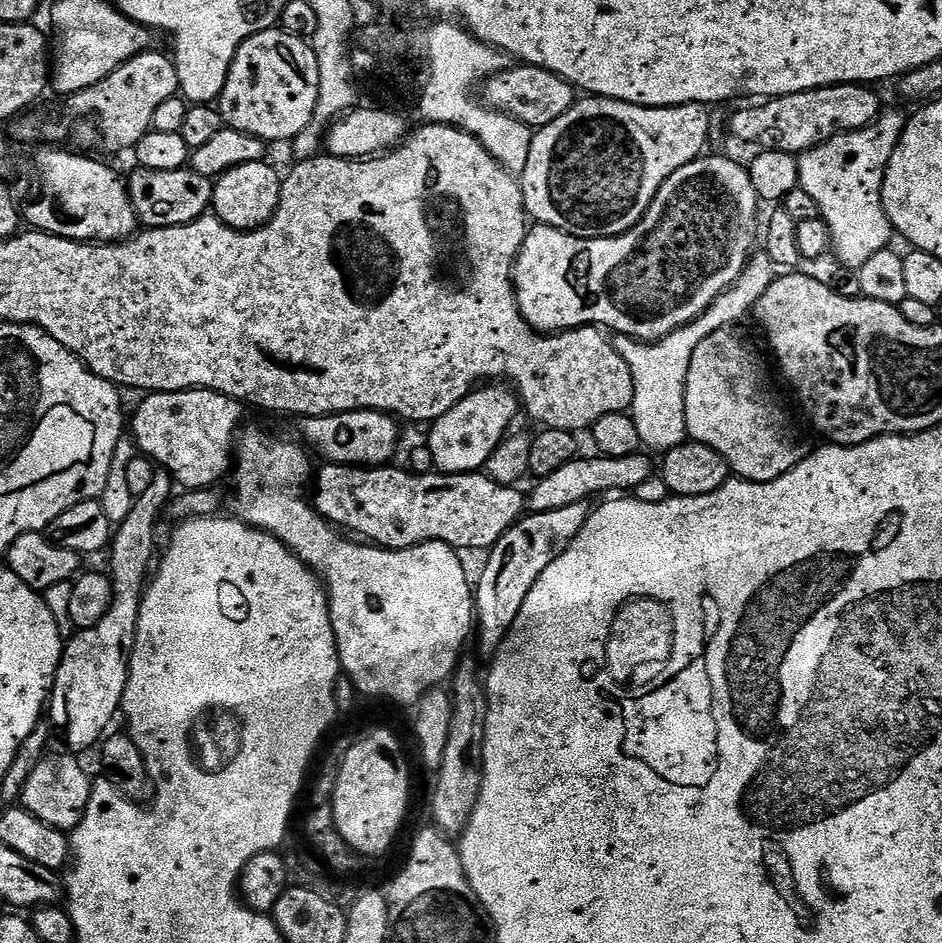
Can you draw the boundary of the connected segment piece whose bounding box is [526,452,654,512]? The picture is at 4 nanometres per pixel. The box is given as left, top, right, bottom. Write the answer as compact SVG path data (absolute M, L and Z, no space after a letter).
M640 452L622 458L601 456L599 454L591 455L586 457L585 460L577 458L566 462L566 466L554 470L554 474L539 477L535 481L536 485L532 488L532 496L530 492L527 497L527 507L532 512L562 510L562 506L583 504L591 501L591 496L600 496L603 492L612 492L608 494L628 494L638 486L642 486L642 482L646 482L646 478L654 475L654 460L652 464L651 458L644 456L645 454Z

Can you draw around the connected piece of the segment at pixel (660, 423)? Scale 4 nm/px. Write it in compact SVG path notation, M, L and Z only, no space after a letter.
M757 250L748 259L744 273L736 279L735 284L727 288L696 320L691 320L681 328L675 328L669 336L651 342L635 340L632 336L621 334L615 337L614 343L618 354L622 354L626 366L630 366L632 371L638 408L640 404L638 423L641 433L664 432L668 428L668 416L683 417L686 410L684 387L690 370L690 358L694 358L694 350L698 350L698 345L706 338L710 338L710 334L723 328L732 328L735 320L742 319L747 312L749 315L762 298L762 294L770 290L777 275L776 263L768 257L767 252Z

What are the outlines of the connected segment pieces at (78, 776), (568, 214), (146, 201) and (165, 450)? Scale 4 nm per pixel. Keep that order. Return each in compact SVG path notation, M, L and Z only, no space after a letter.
M49 754L45 756L42 762L38 762L38 766L34 766L34 774L30 774L30 778L20 795L19 803L30 814L34 814L34 818L46 822L46 826L54 826L59 832L68 834L71 833L73 828L80 825L82 818L86 814L86 806L90 802L94 780L93 777L88 777L87 770L76 761L79 759L75 755L63 755Z
M589 95L587 98L577 99L572 108L566 110L566 114L562 114L562 118L554 118L554 122L550 122L550 126L539 129L532 137L530 158L526 158L526 166L522 173L525 213L536 224L545 224L578 238L597 240L603 236L621 236L624 232L630 231L644 217L650 202L654 202L658 190L664 185L666 178L670 178L670 174L674 174L674 170L682 170L682 166L700 159L702 153L707 149L704 147L708 144L708 112L709 109L703 104L647 108L637 104L627 104L621 100L609 100L606 96Z
M185 166L178 170L150 170L137 167L126 183L130 202L136 211L136 219L145 229L173 228L199 220L212 207L213 181L209 177L193 172Z
M188 388L185 392L154 392L148 394L136 411L131 413L130 436L137 449L147 456L153 465L169 472L181 489L211 488L217 483L215 480L222 479L227 472L229 475L244 411L246 408L241 401L231 400L229 396L211 392L208 388Z

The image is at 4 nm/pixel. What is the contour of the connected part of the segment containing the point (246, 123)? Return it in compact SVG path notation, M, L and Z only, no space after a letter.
M279 27L267 28L265 32L254 34L242 42L218 101L220 117L227 127L257 136L259 140L291 142L298 134L302 134L302 130L306 130L306 126L312 124L312 117L316 115L319 85L318 58L311 43L294 38Z

